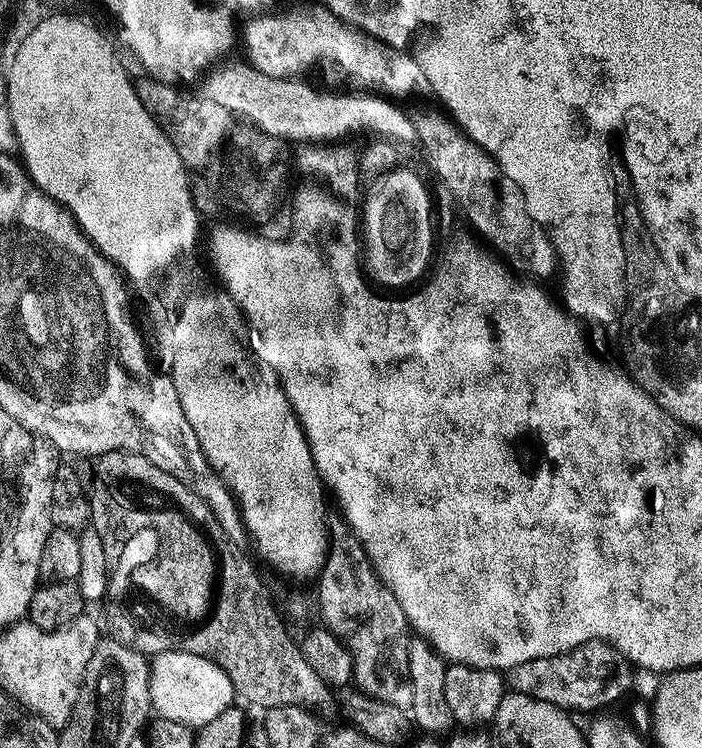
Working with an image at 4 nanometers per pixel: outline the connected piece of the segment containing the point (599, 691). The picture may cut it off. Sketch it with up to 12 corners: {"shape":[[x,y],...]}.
{"shape":[[601,640],[507,669],[569,713],[612,704],[633,665]]}

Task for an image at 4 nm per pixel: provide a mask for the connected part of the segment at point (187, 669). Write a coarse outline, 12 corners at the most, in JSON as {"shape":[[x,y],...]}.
{"shape":[[208,656],[151,657],[152,712],[198,730],[233,707]]}

